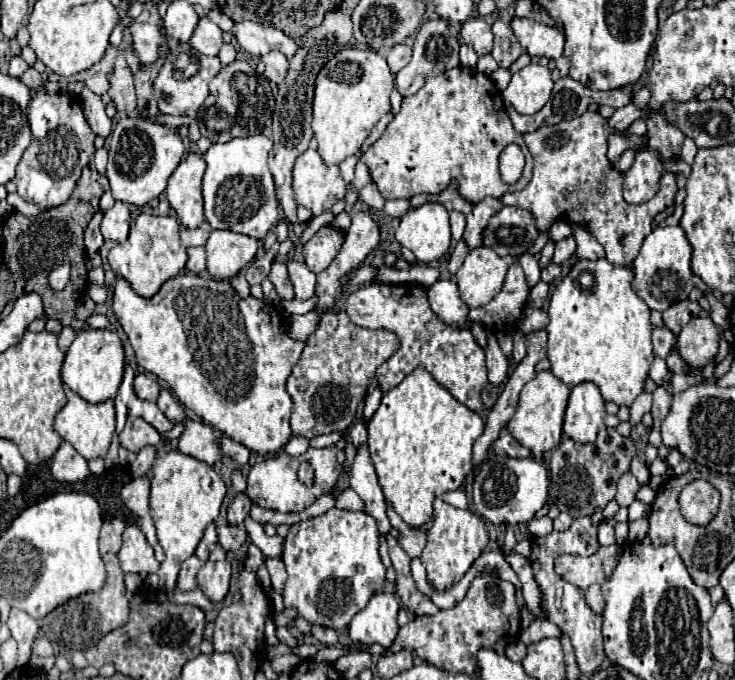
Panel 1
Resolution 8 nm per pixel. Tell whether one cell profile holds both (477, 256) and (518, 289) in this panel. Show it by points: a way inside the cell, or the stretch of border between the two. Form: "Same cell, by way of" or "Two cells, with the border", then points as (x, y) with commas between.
Two cells, with the border (470, 308), (487, 305), (489, 301), (492, 301), (501, 292), (507, 271), (517, 260)

